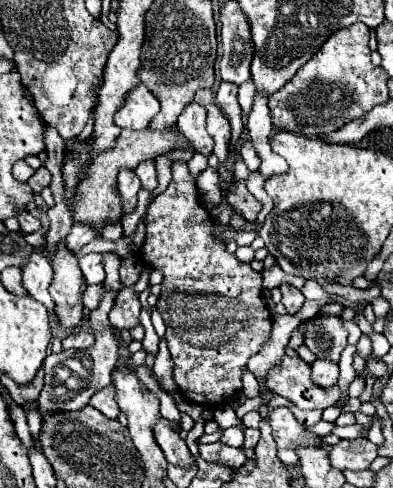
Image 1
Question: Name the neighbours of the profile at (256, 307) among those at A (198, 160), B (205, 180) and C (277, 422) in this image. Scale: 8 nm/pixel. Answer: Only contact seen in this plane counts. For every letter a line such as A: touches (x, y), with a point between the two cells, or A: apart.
A: touches (190, 171)
B: touches (198, 190)
C: apart

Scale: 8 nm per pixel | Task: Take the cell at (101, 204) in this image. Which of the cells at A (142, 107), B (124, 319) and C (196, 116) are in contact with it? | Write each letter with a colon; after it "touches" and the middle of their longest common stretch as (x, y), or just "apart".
A: touches (134, 130)
B: apart
C: touches (182, 134)

